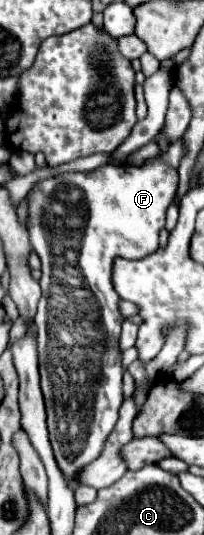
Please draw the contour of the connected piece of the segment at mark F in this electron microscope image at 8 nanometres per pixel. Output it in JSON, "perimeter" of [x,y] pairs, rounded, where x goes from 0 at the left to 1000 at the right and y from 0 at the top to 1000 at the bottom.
{"perimeter":[[[799,239],[779,243],[760,269],[779,273],[779,288],[730,307],[525,307],[456,321],[299,325],[279,333],[201,336],[142,359],[142,437],[152,456],[211,490],[211,553],[172,587],[201,729],[221,740],[260,849],[289,864],[289,879],[328,886],[348,912],[377,908],[387,879],[436,871],[505,845],[515,822],[554,807],[603,755],[603,658],[583,654],[583,617],[613,594],[583,583],[593,557],[544,527],[554,490],[564,482],[681,486],[779,464],[779,434],[809,426],[809,396],[868,359],[868,318],[789,299],[819,273],[838,273],[838,265],[799,258]]]}

